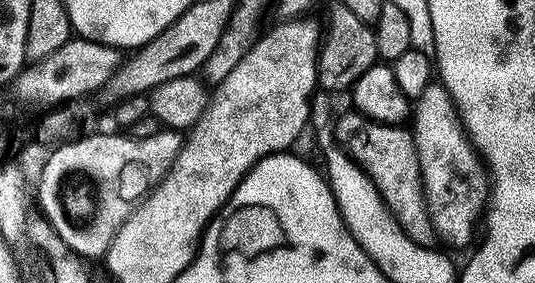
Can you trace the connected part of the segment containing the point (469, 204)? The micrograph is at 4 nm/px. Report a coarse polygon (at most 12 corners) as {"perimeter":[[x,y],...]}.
{"perimeter":[[441,83],[412,131],[438,235],[466,248],[492,176]]}

